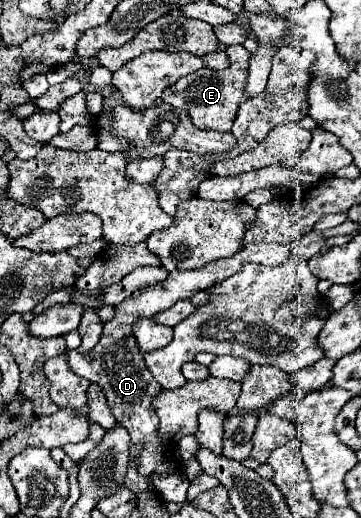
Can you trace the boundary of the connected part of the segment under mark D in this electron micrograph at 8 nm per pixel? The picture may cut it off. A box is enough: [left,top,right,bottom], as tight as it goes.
[67,243,289,475]

